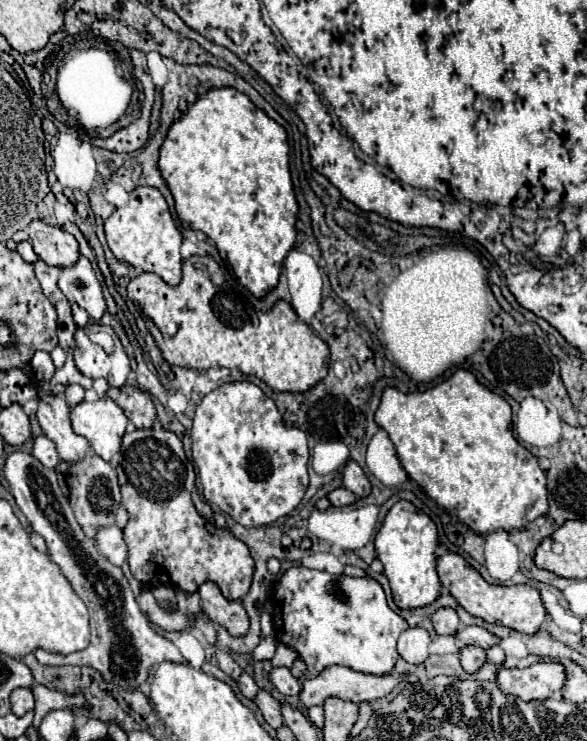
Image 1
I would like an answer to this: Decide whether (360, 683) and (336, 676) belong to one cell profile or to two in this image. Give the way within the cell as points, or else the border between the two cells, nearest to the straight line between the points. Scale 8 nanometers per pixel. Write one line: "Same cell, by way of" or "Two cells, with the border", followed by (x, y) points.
Same cell, by way of (348, 677)

